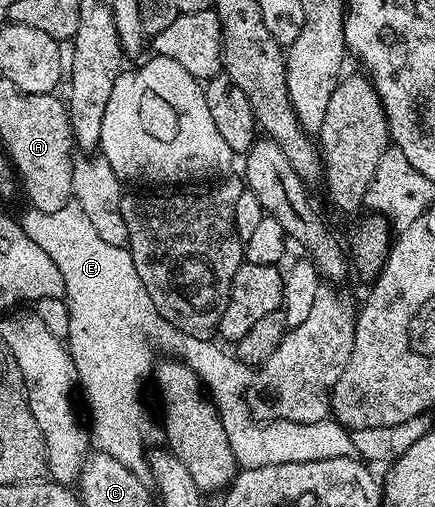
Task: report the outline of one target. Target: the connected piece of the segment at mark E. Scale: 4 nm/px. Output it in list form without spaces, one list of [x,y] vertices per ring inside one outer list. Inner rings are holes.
[[[73,201],[62,205],[62,209],[58,209],[55,213],[42,213],[36,208],[31,208],[29,212],[21,219],[20,224],[24,232],[36,245],[41,246],[50,259],[58,266],[58,271],[62,273],[65,303],[70,313],[70,333],[66,340],[66,346],[72,352],[72,360],[78,372],[78,379],[81,384],[88,383],[88,415],[92,418],[92,427],[90,423],[90,439],[94,444],[96,451],[105,451],[110,457],[114,457],[118,461],[122,461],[122,465],[129,467],[131,471],[143,472],[146,467],[146,451],[144,455],[144,407],[140,404],[140,390],[144,387],[144,382],[149,382],[150,376],[154,371],[154,364],[157,362],[156,351],[161,351],[164,357],[175,357],[182,361],[185,366],[196,371],[196,376],[200,378],[204,384],[207,394],[213,403],[216,404],[216,411],[220,415],[222,425],[226,429],[226,433],[230,437],[230,449],[234,449],[234,457],[237,464],[241,468],[249,467],[250,469],[258,469],[266,465],[290,465],[300,461],[326,461],[334,457],[346,457],[353,454],[353,447],[350,434],[345,428],[341,427],[335,419],[329,417],[322,423],[287,423],[286,421],[278,421],[277,423],[260,423],[252,418],[252,414],[248,411],[248,387],[252,384],[254,378],[253,368],[247,367],[242,361],[236,359],[235,354],[231,350],[225,349],[219,342],[211,343],[213,340],[208,337],[199,335],[188,335],[185,331],[180,331],[174,325],[170,325],[160,316],[158,309],[154,309],[154,301],[150,301],[150,293],[146,293],[146,285],[142,285],[142,277],[138,277],[138,269],[134,269],[134,261],[132,260],[132,252],[127,247],[119,247],[118,245],[106,245],[106,241],[102,241],[102,237],[98,237],[98,233],[94,229],[94,225],[90,225],[90,221],[86,221],[86,213],[80,208],[80,204]]]

